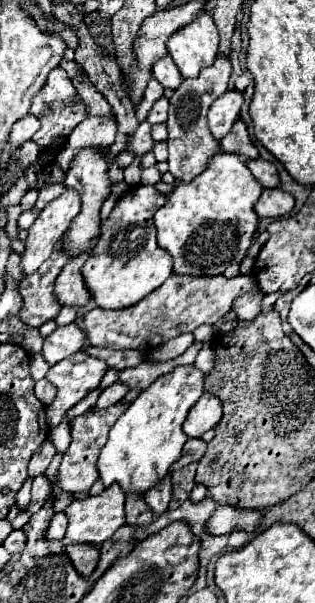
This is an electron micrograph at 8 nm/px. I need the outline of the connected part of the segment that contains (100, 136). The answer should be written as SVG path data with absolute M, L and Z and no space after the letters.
M114 114L96 116L96 118L88 118L84 122L80 122L68 136L68 142L66 142L64 150L60 152L60 156L56 158L56 164L62 170L68 170L68 162L76 156L76 150L80 150L84 146L108 148L114 142L116 128L118 128L118 124L114 122Z

